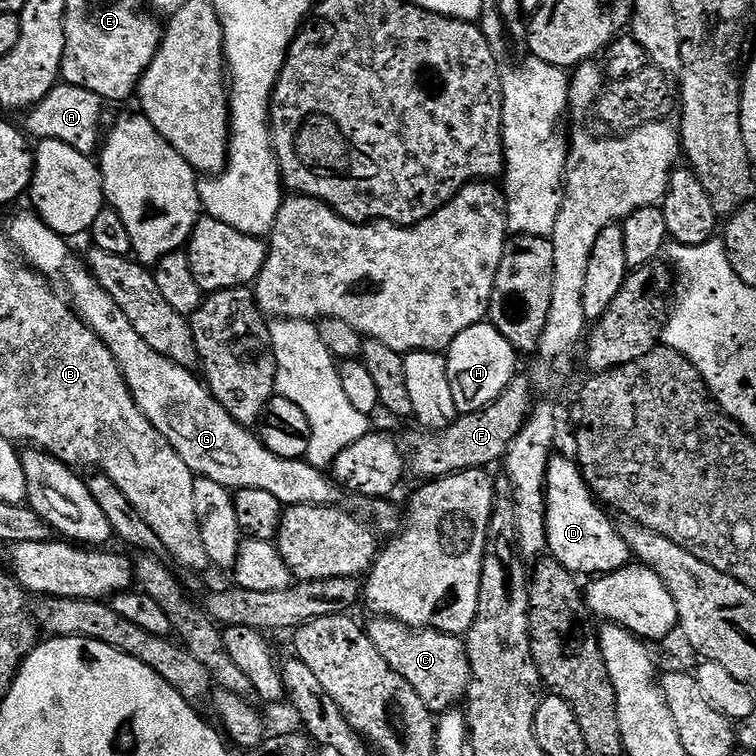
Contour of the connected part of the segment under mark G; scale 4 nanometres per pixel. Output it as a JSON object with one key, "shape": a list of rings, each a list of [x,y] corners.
{"shape":[[[87,267],[69,270],[68,288],[72,291],[70,303],[76,315],[114,354],[142,414],[150,418],[154,428],[174,446],[178,458],[182,458],[197,477],[210,478],[229,490],[266,490],[285,506],[301,504],[330,508],[341,503],[341,489],[327,471],[315,468],[307,459],[278,458],[251,427],[226,414],[193,369],[178,366],[170,362],[170,358],[158,354],[158,350],[150,350],[150,346],[138,338],[138,330],[130,326],[130,318],[122,314],[118,302],[110,298]]]}

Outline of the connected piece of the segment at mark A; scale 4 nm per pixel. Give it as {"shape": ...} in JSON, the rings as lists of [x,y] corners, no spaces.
{"shape":[[[58,82],[50,90],[50,94],[42,98],[42,102],[38,102],[23,113],[22,128],[29,137],[37,141],[66,142],[66,146],[74,146],[74,150],[78,150],[84,156],[92,156],[99,153],[102,148],[100,127],[104,124],[104,108],[106,108],[106,101],[98,94],[82,86]]]}

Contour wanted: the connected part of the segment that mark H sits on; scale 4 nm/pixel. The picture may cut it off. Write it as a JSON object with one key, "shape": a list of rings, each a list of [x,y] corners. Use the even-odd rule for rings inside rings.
{"shape":[[[481,322],[462,330],[458,338],[446,349],[450,394],[454,394],[457,413],[480,412],[490,402],[494,402],[506,390],[506,386],[518,375],[516,360],[518,354],[514,346],[494,327],[491,322]]]}

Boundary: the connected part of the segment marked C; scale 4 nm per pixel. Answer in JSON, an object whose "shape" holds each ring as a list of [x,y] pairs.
{"shape":[[[391,616],[372,618],[366,624],[366,631],[370,642],[378,646],[378,654],[382,654],[389,666],[414,686],[414,694],[418,694],[434,714],[457,707],[467,697],[472,671],[468,646],[461,637],[435,632],[433,628],[408,628]]]}

